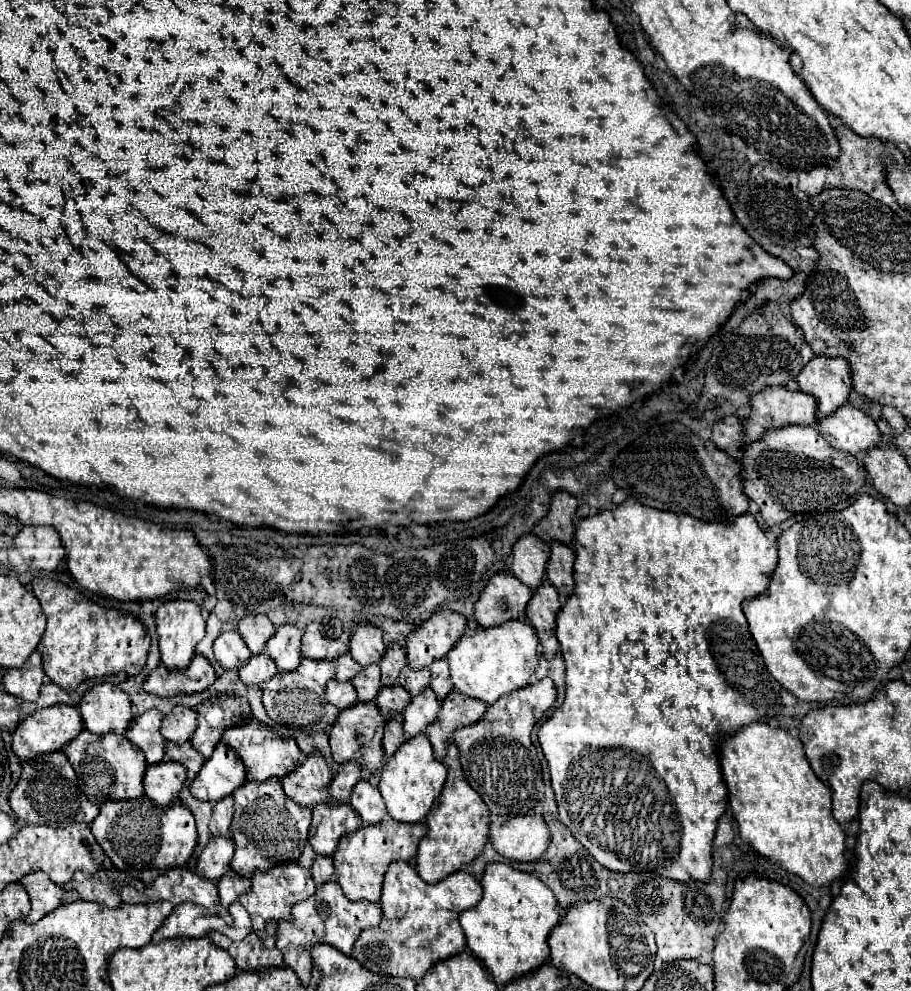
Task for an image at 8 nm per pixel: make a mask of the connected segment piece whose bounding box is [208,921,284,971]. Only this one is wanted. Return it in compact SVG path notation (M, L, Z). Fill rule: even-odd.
M268 921L266 923L266 939L258 939L256 933L250 933L242 941L232 941L226 935L212 931L208 937L222 947L224 951L230 953L230 957L236 961L238 969L242 971L252 971L252 969L266 969L266 967L278 967L282 963L282 953L276 947L276 923Z

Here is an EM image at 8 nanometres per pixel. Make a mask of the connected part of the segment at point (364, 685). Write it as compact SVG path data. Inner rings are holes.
M374 663L374 665L368 665L364 667L354 679L352 679L352 685L356 687L358 691L358 699L360 701L372 701L374 695L380 691L382 683L380 683L380 667Z

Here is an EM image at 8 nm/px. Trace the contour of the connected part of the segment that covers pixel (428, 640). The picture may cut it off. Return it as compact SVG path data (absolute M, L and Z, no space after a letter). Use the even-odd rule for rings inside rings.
M440 609L430 619L418 623L416 629L406 635L406 659L408 659L408 665L414 667L414 669L424 669L424 667L430 667L430 663L434 659L446 657L450 647L462 637L464 627L466 627L464 615L448 611L448 609Z

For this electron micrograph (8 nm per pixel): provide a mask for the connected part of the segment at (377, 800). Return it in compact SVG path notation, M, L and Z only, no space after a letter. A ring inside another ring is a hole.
M360 779L356 783L350 805L358 811L358 815L364 819L364 823L378 823L378 821L386 819L386 807L382 803L382 795L368 781Z

